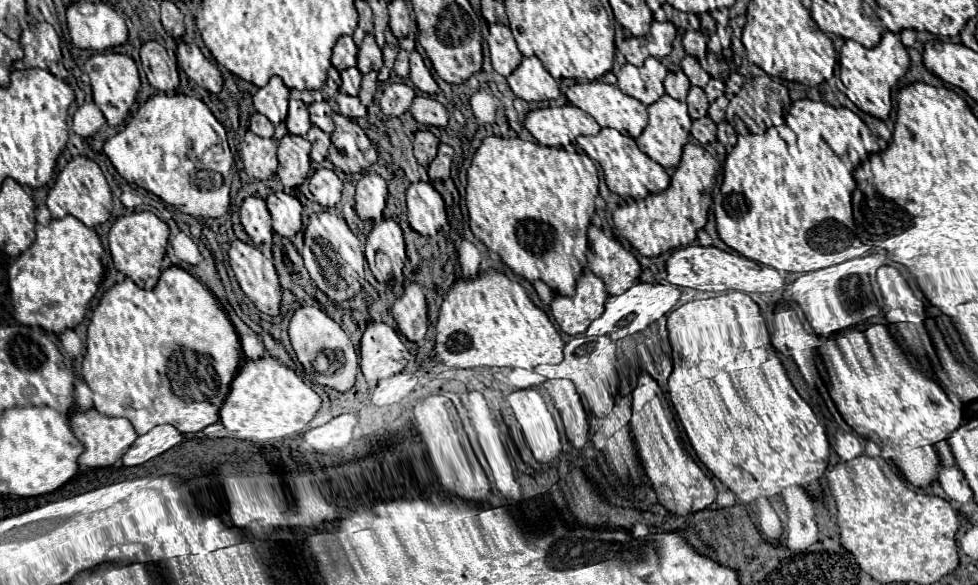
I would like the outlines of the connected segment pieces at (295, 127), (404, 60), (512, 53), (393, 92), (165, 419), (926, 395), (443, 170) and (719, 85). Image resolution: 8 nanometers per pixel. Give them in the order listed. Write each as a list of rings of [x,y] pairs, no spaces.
[[[289,99],[289,115],[285,119],[285,125],[287,125],[289,133],[293,133],[293,135],[301,135],[301,137],[307,135],[311,121],[309,121],[307,105],[303,101]]]
[[[399,49],[399,55],[397,55],[397,59],[395,59],[393,71],[395,71],[399,77],[407,77],[407,75],[409,75],[409,51]]]
[[[493,23],[493,25],[489,25],[489,31],[491,31],[491,35],[489,35],[487,43],[491,49],[493,67],[497,73],[507,77],[521,63],[523,55],[515,45],[515,39],[513,39],[513,33],[509,27]]]
[[[387,83],[379,105],[387,117],[399,117],[409,109],[413,97],[415,97],[415,93],[411,87],[403,85],[403,83],[395,83],[395,85]]]
[[[167,267],[161,271],[159,283],[151,289],[145,291],[141,287],[137,287],[131,279],[125,279],[121,283],[115,283],[111,289],[107,289],[103,293],[103,297],[99,299],[97,307],[93,309],[89,327],[87,327],[87,355],[83,359],[83,381],[89,385],[89,389],[93,391],[93,401],[95,401],[95,409],[103,415],[113,415],[113,417],[125,417],[133,423],[137,435],[143,435],[147,431],[151,431],[155,425],[163,425],[169,423],[173,427],[177,427],[181,433],[195,433],[205,429],[211,423],[219,421],[219,407],[223,405],[227,393],[229,393],[229,385],[237,373],[239,367],[239,337],[235,327],[231,325],[231,321],[225,317],[225,313],[219,307],[219,301],[215,299],[215,295],[203,285],[199,283],[195,277],[191,277],[187,271],[183,271],[181,267]]]
[[[871,325],[871,329],[861,335],[871,359],[865,365],[861,363],[861,369],[849,365],[835,337],[821,345],[819,351],[831,379],[829,395],[849,427],[853,427],[861,437],[875,441],[881,447],[881,457],[889,457],[911,485],[927,487],[937,479],[939,469],[935,443],[947,439],[949,433],[961,425],[962,406],[951,403],[935,381],[909,365],[907,357],[883,325]]]
[[[439,145],[437,157],[427,167],[427,173],[429,173],[431,181],[445,181],[445,179],[449,179],[451,159],[453,159],[453,149],[449,145]]]
[[[711,79],[704,91],[709,102],[713,103],[717,98],[724,95],[724,84],[719,80]]]

